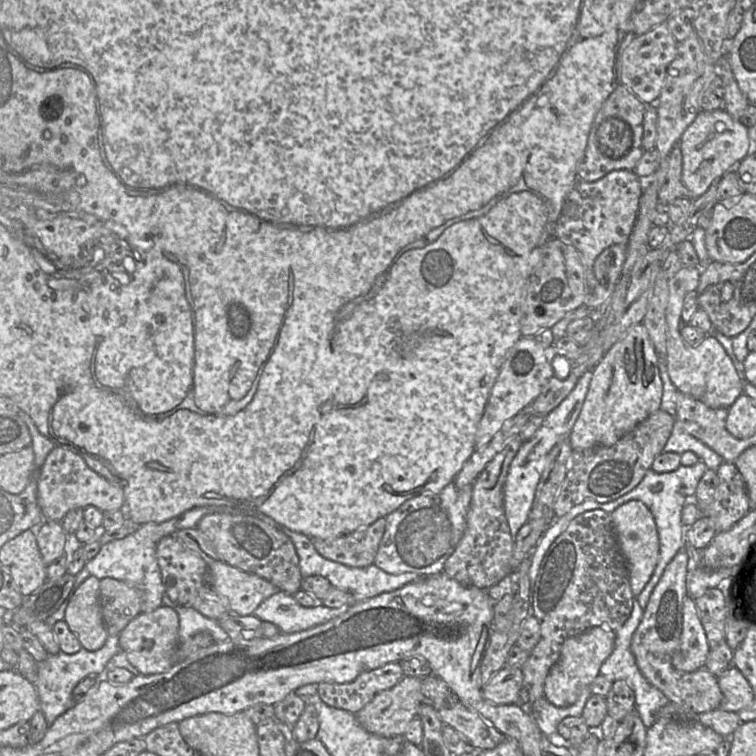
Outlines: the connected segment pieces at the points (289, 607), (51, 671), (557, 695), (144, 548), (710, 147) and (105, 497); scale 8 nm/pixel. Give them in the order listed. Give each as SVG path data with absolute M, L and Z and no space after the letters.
M278 591L264 600L256 608L253 615L258 617L262 622L271 622L275 624L283 634L292 634L325 624L346 613L349 607L350 605L344 605L338 608L329 608L323 603L316 607L304 607L298 603L294 594Z
M119 634L108 635L104 646L99 650L88 651L82 647L75 654L66 654L60 651L38 662L38 676L35 686L41 704L41 711L45 716L48 727L56 718L75 705L73 690L77 684L87 677L104 676L107 663L119 651Z
M593 627L565 640L560 658L550 669L544 682L544 697L557 707L574 704L586 687L600 674L602 664L611 655L615 646L615 632L612 629Z
M200 506L192 508L174 518L161 523L148 522L140 525L132 534L118 540L105 543L98 554L87 561L83 569L76 575L73 591L88 577L98 579L114 578L139 588L144 594L141 612L148 613L163 606L162 598L165 587L162 582L161 570L156 558L156 545L165 536L173 535L179 530L197 527L200 520L209 513L209 510L224 506Z
M724 109L702 110L682 134L679 147L683 158L681 181L694 199L727 172L737 172L739 163L753 151L752 132Z
M56 445L47 455L43 465L36 471L37 501L45 522L61 522L75 508L94 506L109 511L124 509L122 488L95 472L77 452Z

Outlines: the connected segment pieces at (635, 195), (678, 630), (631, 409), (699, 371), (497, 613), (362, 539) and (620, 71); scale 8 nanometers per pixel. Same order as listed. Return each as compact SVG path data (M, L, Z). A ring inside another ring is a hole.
M615 170L595 182L577 179L567 195L554 226L555 236L574 246L581 258L586 281L586 298L597 285L594 264L597 257L613 245L626 244L635 225L641 185L632 170Z
M688 545L682 547L665 567L644 608L642 620L632 638L631 650L645 678L671 702L687 707L694 713L704 713L719 708L722 692L718 678L704 667L684 672L672 665L672 654L680 644L682 633L683 603L688 596L690 551Z
M642 323L633 326L605 353L591 370L592 379L583 406L568 435L574 450L611 446L660 409L663 383L658 360L648 331Z
M683 266L679 271L677 271L675 273L675 275L672 278L669 278L669 283L668 283L668 285L669 285L669 297L668 297L667 307L666 307L666 320L667 320L666 361L667 361L667 371L668 371L670 380L672 381L672 383L674 384L674 386L676 387L676 389L679 392L682 392L682 393L684 393L688 396L691 396L692 398L695 398L695 399L703 402L705 405L707 405L708 407L710 407L712 409L719 409L719 408L728 409L736 401L736 399L743 393L743 384L742 384L742 381L740 380L740 378L737 374L737 371L736 371L736 369L733 365L732 360L730 359L730 357L726 353L725 349L720 344L720 342L712 335L706 335L705 339L701 342L701 344L699 344L696 347L691 347L683 341L683 339L681 337L681 334L680 334L681 326L683 324L688 324L688 323L683 323L682 317L681 317L684 297L688 292L696 291L696 289L699 285L699 280L700 280L699 269L697 267L691 267L691 266Z
M519 590L514 595L506 595L494 605L493 633L481 661L481 689L506 665L509 652L517 643L525 617Z
M384 517L367 527L332 540L311 540L324 558L349 567L363 568L374 564L385 527Z
M666 23L659 24L642 35L630 34L619 45L617 74L623 84L646 105L655 104L665 85L667 68L677 54L678 42Z

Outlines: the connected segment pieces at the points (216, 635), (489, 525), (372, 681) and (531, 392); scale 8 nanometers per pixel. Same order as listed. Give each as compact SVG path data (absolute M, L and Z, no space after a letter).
M169 607L173 608L179 616L180 642L185 641L187 638L199 632L206 632L211 635L214 643L221 643L229 640L227 633L219 625L218 621L205 617L192 607Z
M519 435L512 438L505 448L486 465L473 483L471 502L467 514L467 522L464 533L454 552L450 555L444 565L443 574L446 574L449 578L463 584L473 585L487 590L515 571L511 566L515 543L514 536L511 534L508 521L505 516L503 487L508 475L510 464L516 456L522 443L523 441Z
M391 662L363 672L349 683L319 683L318 696L328 706L356 714L378 693L394 687L404 676L400 663Z
M522 336L516 342L505 358L491 389L475 437L476 450L490 443L506 420L517 415L539 396L548 380L555 375L553 361L556 356L554 345L543 346L533 337Z

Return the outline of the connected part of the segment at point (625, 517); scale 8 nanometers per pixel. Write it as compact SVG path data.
M639 500L625 502L610 513L622 555L627 563L633 595L638 596L651 579L659 559L659 536L653 514Z

